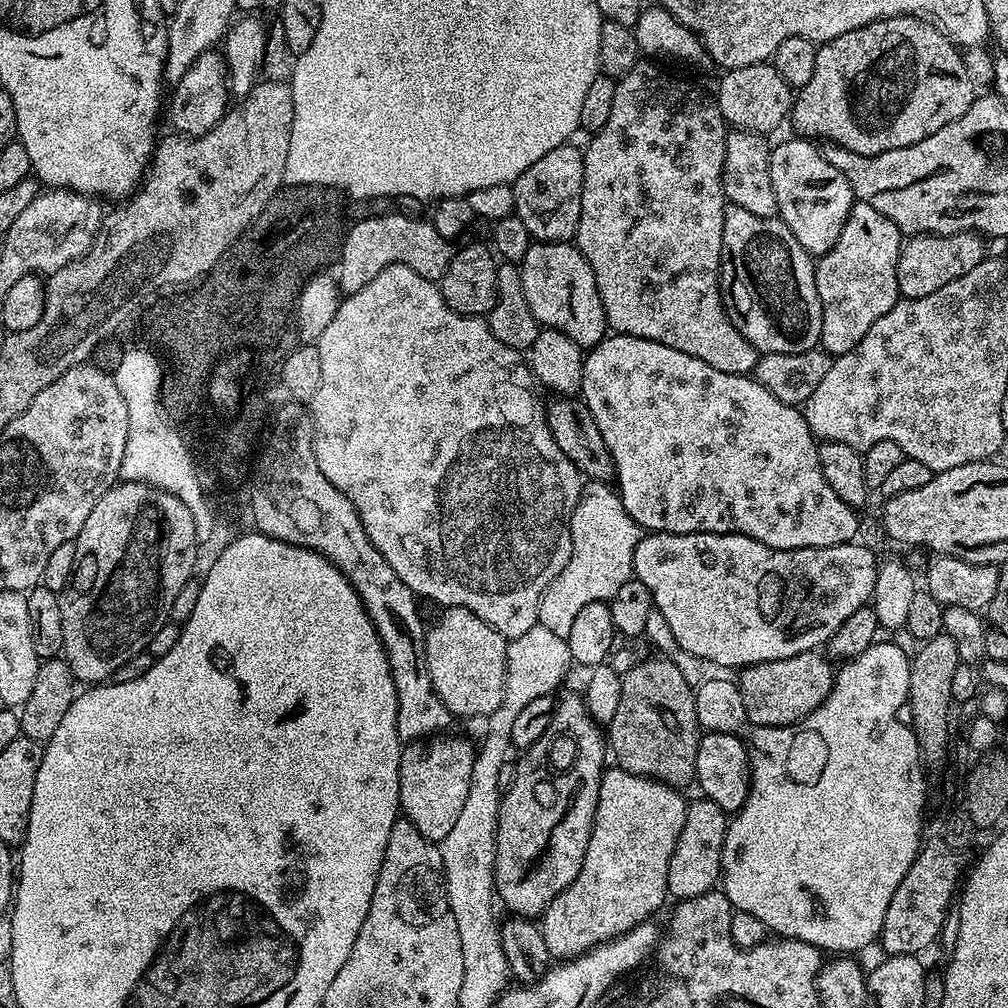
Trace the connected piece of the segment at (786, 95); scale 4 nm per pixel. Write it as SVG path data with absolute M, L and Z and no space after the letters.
M772 62L730 68L723 75L724 77L720 80L720 89L714 92L714 99L716 105L720 107L720 113L724 115L725 124L741 132L769 134L768 132L774 131L783 120L785 123L789 119L794 103L794 88L783 80Z

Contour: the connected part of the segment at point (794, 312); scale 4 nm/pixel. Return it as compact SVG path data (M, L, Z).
M728 204L724 209L719 278L720 296L730 322L734 322L737 330L761 353L802 354L819 345L822 306L816 289L814 260L798 246L798 238L790 234L783 220L776 216L750 214L750 210L742 206Z

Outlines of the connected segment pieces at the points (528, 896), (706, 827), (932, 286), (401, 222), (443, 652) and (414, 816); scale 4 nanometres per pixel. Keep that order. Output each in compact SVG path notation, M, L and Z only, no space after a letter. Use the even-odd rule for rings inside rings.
M583 695L559 697L554 718L550 722L550 726L546 726L546 734L542 734L542 738L538 738L538 742L534 742L534 746L527 748L521 756L524 757L516 764L516 777L513 778L513 784L503 793L500 802L500 813L496 823L496 865L493 870L493 878L495 880L495 895L500 904L502 902L509 908L509 913L512 916L539 918L550 906L550 902L554 898L558 898L558 894L562 894L562 890L566 890L566 886L570 886L570 882L574 882L574 878L578 878L578 870L582 870L582 860L586 858L586 848L590 846L592 819L598 806L600 780L606 771L606 763L604 764L604 756L606 760L606 736L601 725L588 713Z
M707 798L699 799L696 801L693 799L688 805L682 834L674 846L674 854L670 858L668 894L676 902L698 898L702 894L713 891L722 880L720 859L729 817L714 801Z
M959 232L949 236L921 234L908 236L903 241L898 258L898 290L906 300L926 298L926 294L934 294L934 290L942 290L946 282L954 282L954 278L962 278L966 270L974 270L986 258L984 252L985 237L979 232Z
M381 214L368 220L359 220L349 230L344 240L342 255L338 260L338 283L341 293L362 290L362 286L366 286L370 278L382 274L382 270L386 270L392 264L406 266L422 274L422 278L427 280L439 281L440 275L452 261L452 247L450 241L438 234L434 224L427 219L411 220L408 216Z
M465 608L441 611L436 625L424 637L424 657L428 663L430 682L453 717L487 718L502 706L506 690L506 650L508 641L494 626Z
M437 734L403 745L400 753L400 812L428 840L439 842L450 834L466 794L470 794L470 778L477 749L460 736Z

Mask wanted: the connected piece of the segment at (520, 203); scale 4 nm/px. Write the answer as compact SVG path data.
M569 142L562 146L554 146L554 150L550 150L550 154L542 154L542 158L538 158L538 162L534 162L534 166L530 166L530 170L526 170L519 178L512 184L514 190L514 202L516 203L516 210L514 215L522 218L522 226L526 226L526 230L532 235L533 241L536 242L568 242L575 237L576 227L578 226L578 218L582 210L582 182L584 181L584 154L578 147L575 148L575 143Z

